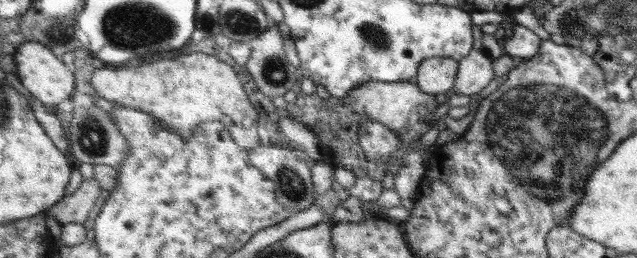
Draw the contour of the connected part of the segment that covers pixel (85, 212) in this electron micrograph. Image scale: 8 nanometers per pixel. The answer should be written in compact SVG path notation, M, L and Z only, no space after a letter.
M94 177L88 180L82 179L76 192L68 194L44 214L46 214L46 217L52 215L62 226L83 224L91 215L94 203L100 195L100 189L101 185Z

